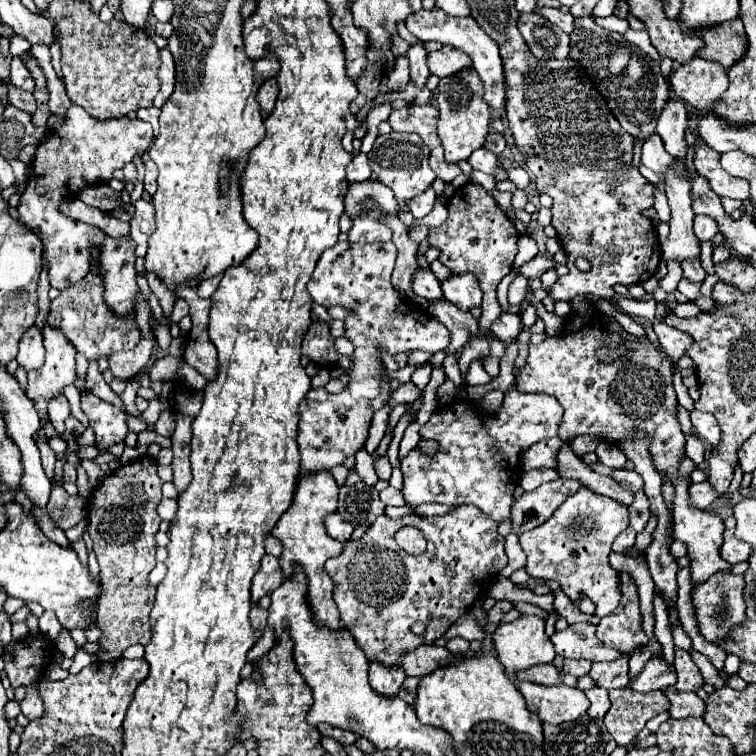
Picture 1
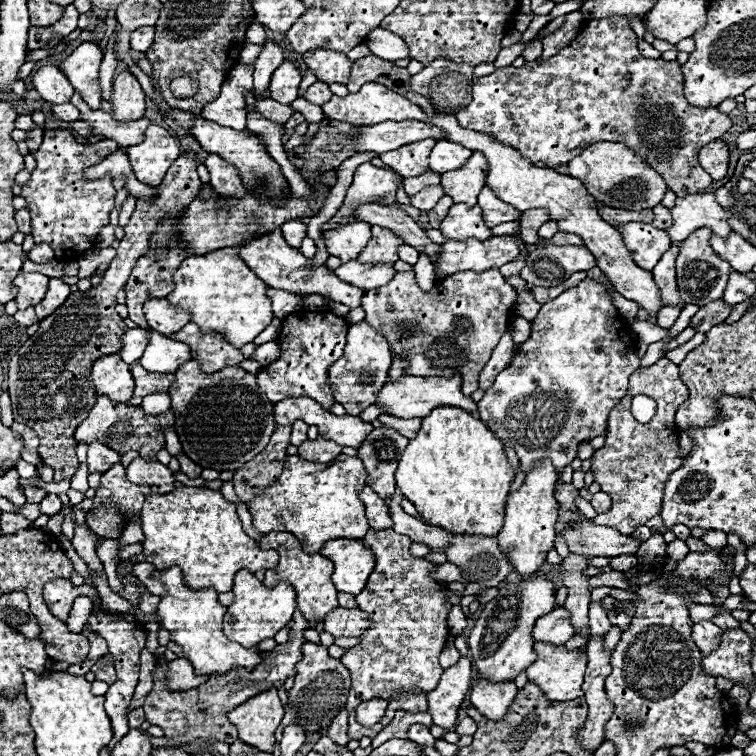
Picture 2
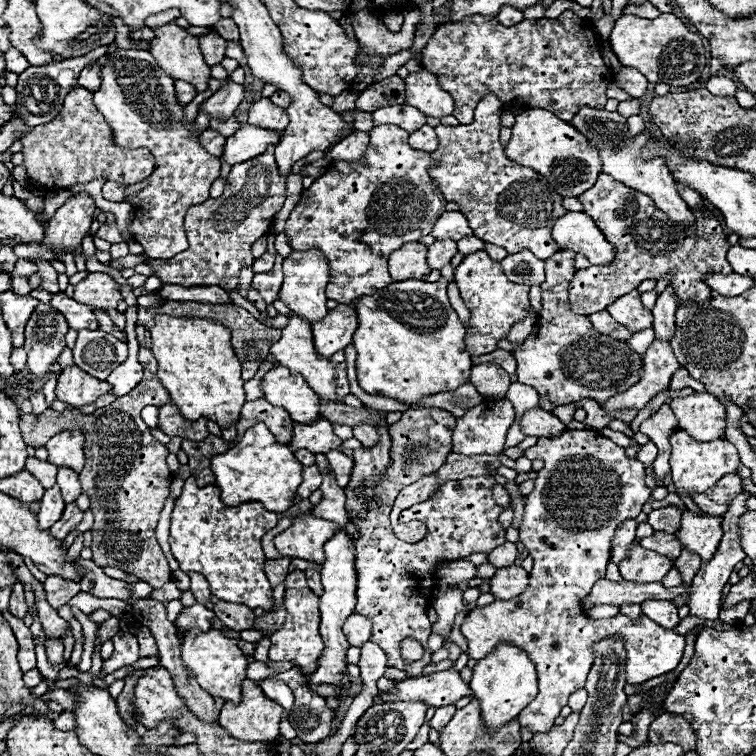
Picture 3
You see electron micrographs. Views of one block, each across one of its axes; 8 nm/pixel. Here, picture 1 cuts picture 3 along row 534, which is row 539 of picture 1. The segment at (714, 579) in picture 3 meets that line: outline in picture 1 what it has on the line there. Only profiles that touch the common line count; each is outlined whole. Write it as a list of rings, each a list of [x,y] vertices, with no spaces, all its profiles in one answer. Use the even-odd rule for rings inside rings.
[[[726,530],[724,532],[724,544],[720,546],[720,556],[730,564],[738,564],[742,560],[748,560],[750,544],[738,540],[732,530]]]

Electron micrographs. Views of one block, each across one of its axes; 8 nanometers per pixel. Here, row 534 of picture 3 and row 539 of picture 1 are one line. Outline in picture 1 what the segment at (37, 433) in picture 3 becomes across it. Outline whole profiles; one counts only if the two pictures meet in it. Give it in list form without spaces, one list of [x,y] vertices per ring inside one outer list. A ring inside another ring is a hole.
[[[140,456],[130,464],[114,470],[94,492],[88,506],[90,536],[100,564],[102,596],[98,600],[96,626],[104,632],[100,646],[104,648],[98,658],[108,662],[122,656],[132,644],[146,646],[150,642],[150,610],[154,604],[156,588],[150,586],[148,574],[156,560],[156,532],[160,516],[156,506],[162,500],[162,480],[156,472],[156,462],[150,456]]]

